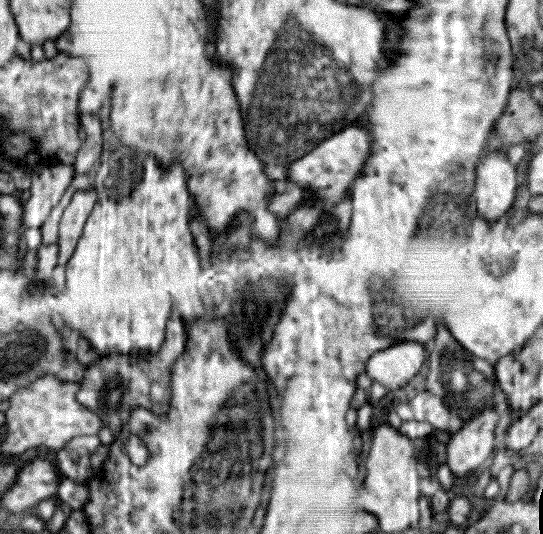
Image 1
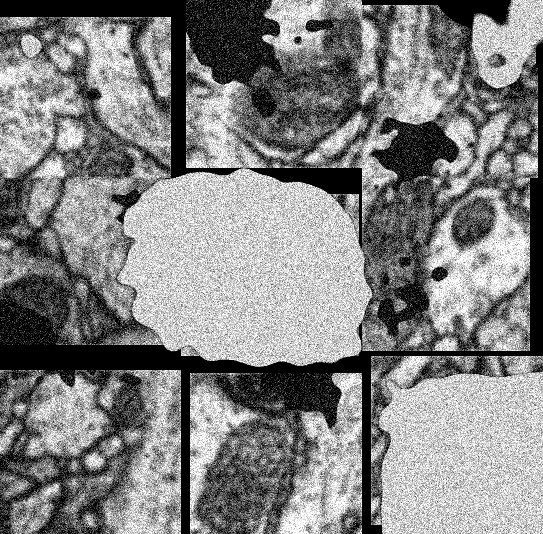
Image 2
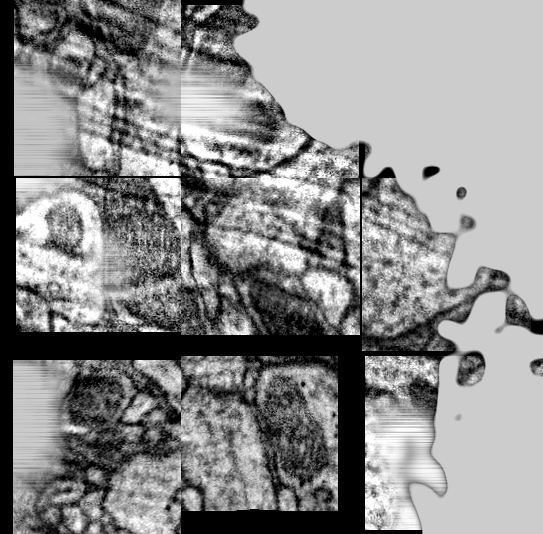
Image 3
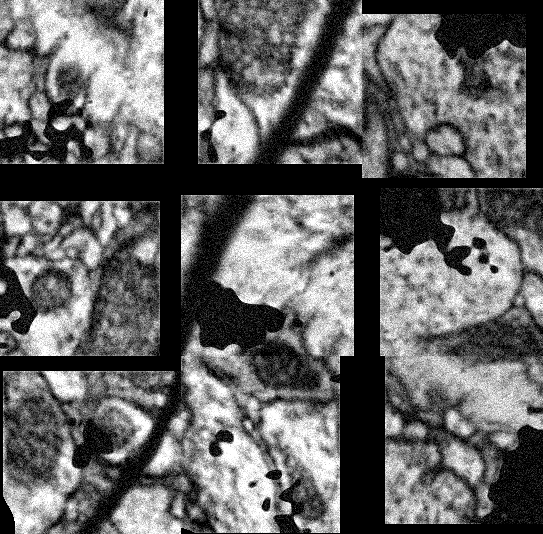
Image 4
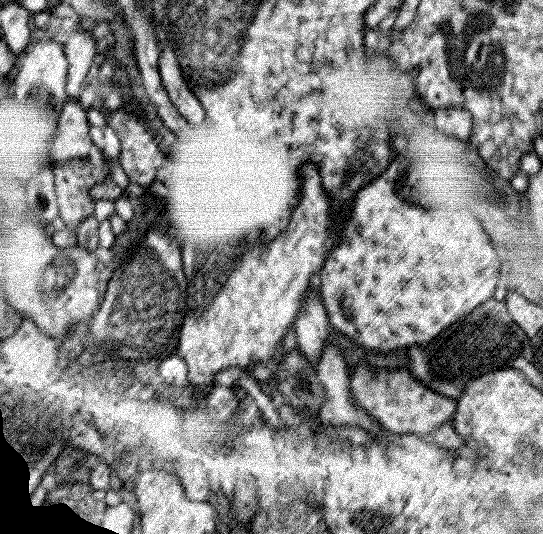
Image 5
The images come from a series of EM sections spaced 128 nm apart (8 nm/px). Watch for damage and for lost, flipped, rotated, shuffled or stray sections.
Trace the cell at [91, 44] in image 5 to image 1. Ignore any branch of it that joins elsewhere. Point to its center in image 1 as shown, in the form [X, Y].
[496, 183]

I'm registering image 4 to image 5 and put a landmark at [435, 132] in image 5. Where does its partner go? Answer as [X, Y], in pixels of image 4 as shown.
[427, 148]

